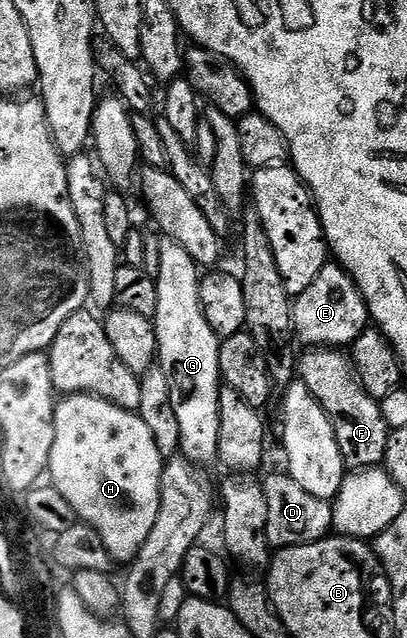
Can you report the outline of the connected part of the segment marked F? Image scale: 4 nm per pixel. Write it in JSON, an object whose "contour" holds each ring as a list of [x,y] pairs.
{"contour":[[[311,347],[297,357],[297,377],[309,387],[313,399],[333,423],[333,435],[341,449],[341,459],[348,470],[373,469],[382,466],[387,446],[388,427],[381,415],[379,402],[359,385],[350,360],[335,347]]]}

